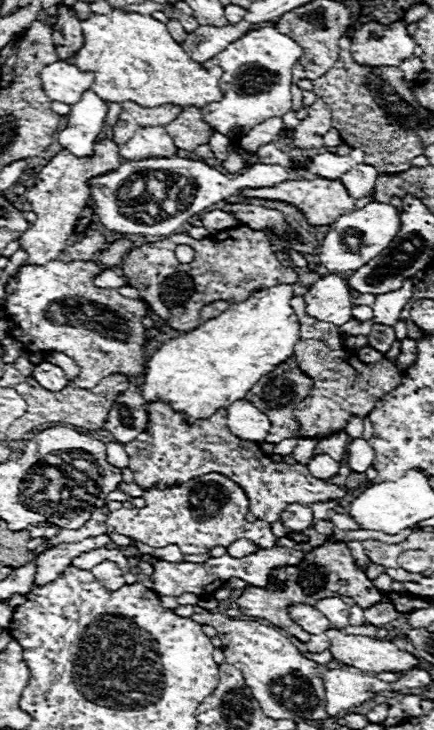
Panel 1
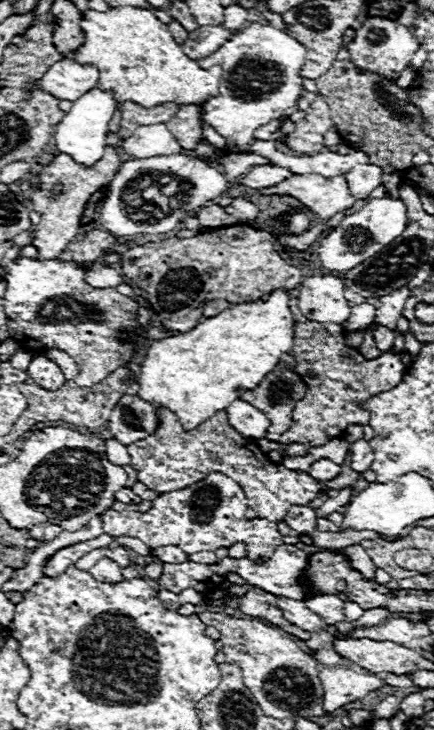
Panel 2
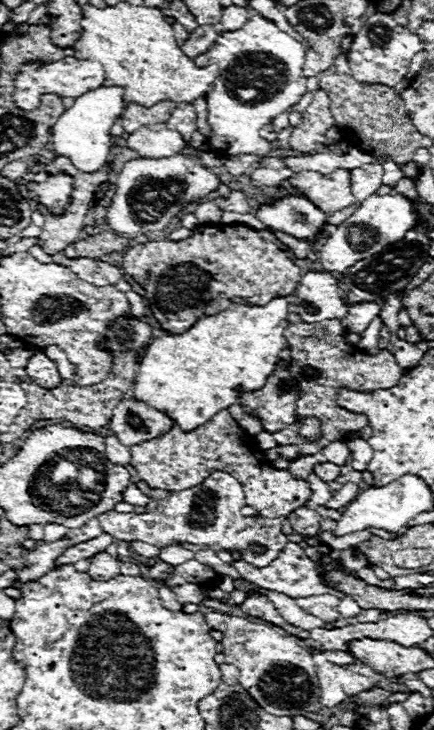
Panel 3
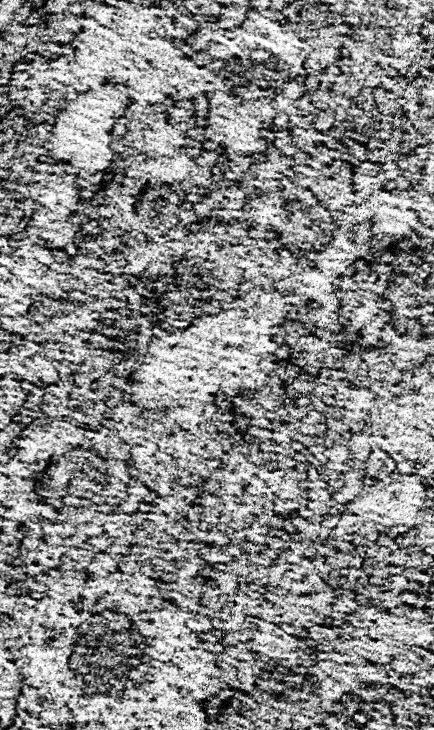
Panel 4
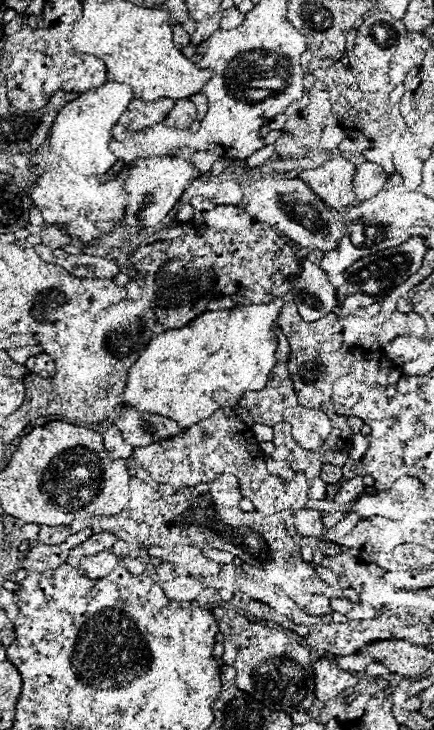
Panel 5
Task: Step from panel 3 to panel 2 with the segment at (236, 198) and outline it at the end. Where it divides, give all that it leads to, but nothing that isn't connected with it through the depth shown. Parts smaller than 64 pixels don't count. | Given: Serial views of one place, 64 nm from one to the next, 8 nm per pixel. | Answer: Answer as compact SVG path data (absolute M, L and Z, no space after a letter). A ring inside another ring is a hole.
M234 198L234 200L232 200L232 204L230 204L228 208L224 208L224 210L226 210L228 214L236 216L236 218L242 218L242 220L250 220L250 222L254 222L254 220L258 218L258 214L260 214L258 206L250 204L250 202L242 200L242 198Z

